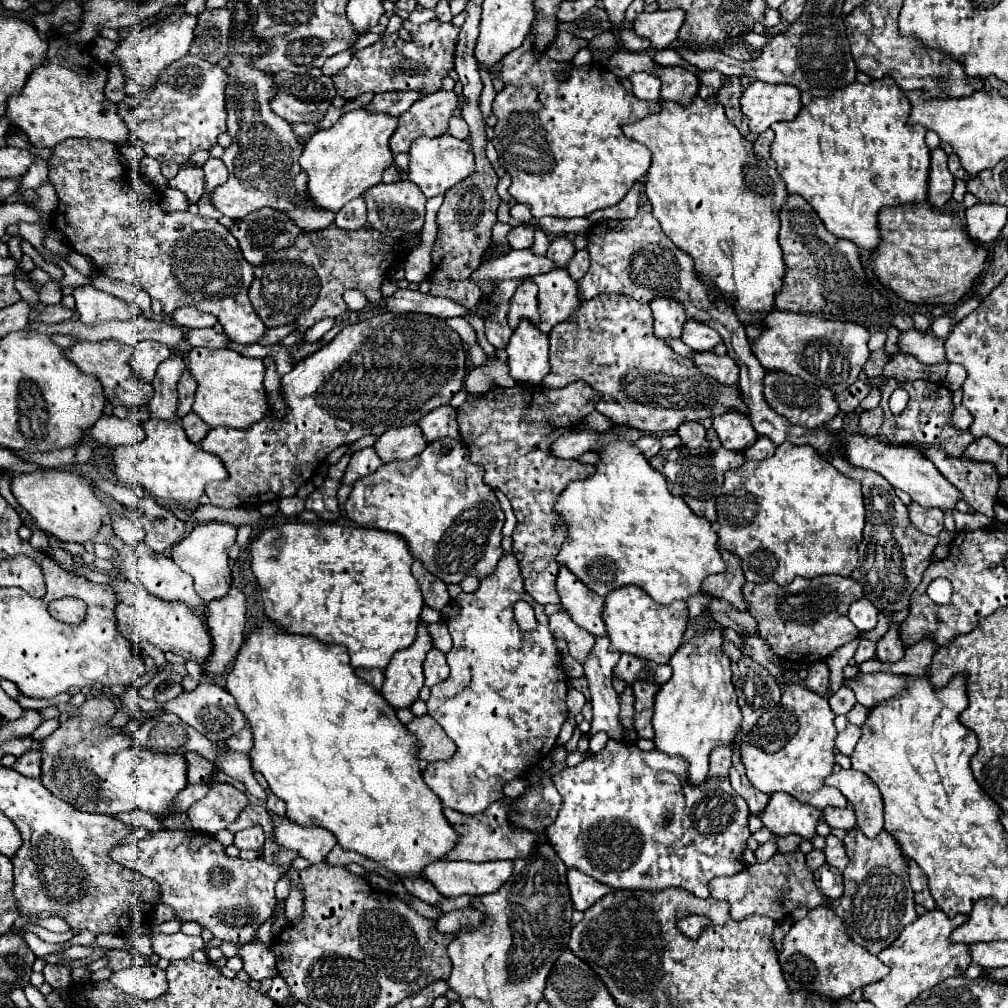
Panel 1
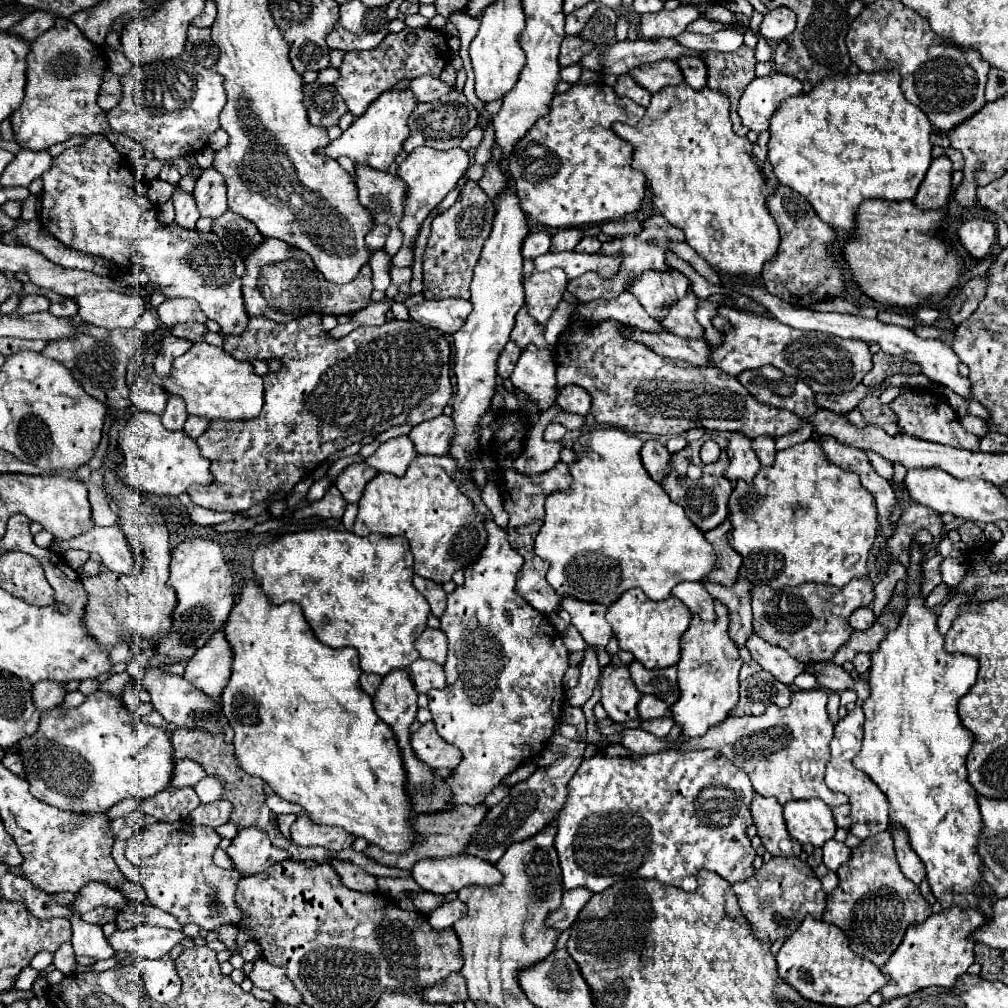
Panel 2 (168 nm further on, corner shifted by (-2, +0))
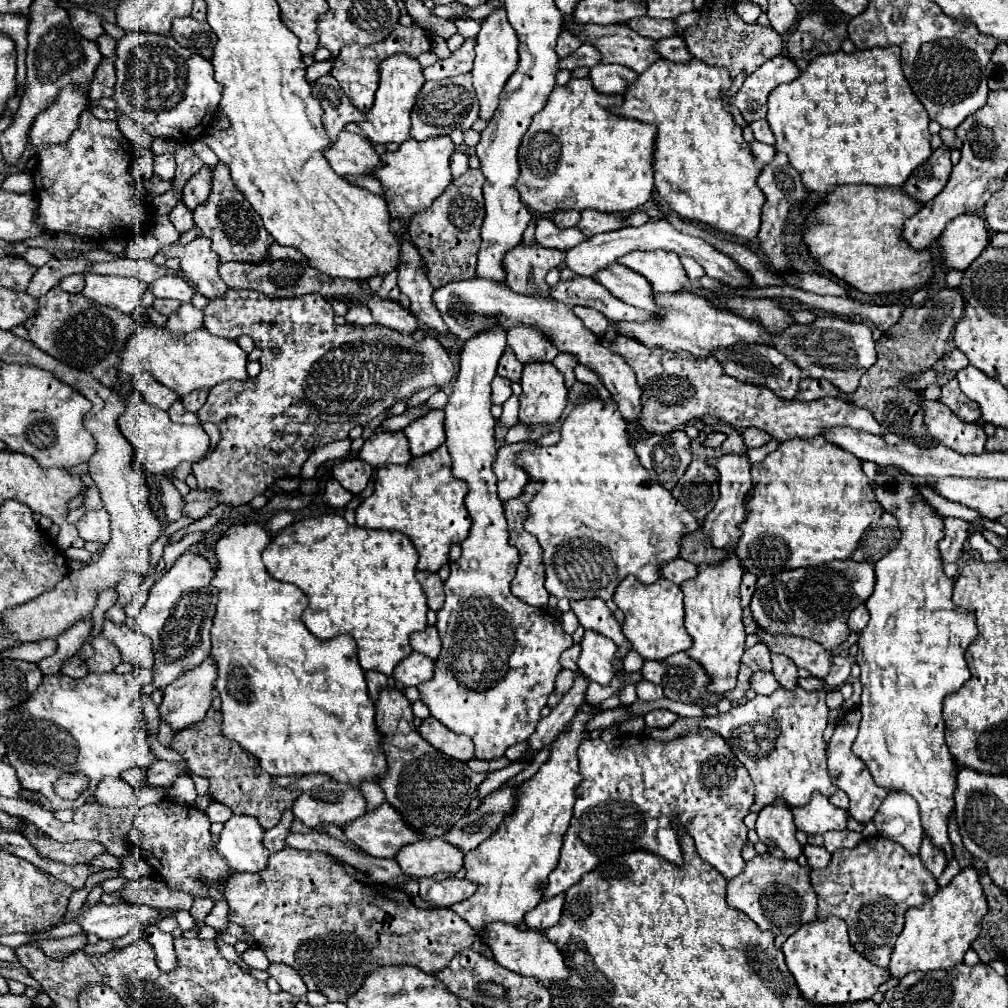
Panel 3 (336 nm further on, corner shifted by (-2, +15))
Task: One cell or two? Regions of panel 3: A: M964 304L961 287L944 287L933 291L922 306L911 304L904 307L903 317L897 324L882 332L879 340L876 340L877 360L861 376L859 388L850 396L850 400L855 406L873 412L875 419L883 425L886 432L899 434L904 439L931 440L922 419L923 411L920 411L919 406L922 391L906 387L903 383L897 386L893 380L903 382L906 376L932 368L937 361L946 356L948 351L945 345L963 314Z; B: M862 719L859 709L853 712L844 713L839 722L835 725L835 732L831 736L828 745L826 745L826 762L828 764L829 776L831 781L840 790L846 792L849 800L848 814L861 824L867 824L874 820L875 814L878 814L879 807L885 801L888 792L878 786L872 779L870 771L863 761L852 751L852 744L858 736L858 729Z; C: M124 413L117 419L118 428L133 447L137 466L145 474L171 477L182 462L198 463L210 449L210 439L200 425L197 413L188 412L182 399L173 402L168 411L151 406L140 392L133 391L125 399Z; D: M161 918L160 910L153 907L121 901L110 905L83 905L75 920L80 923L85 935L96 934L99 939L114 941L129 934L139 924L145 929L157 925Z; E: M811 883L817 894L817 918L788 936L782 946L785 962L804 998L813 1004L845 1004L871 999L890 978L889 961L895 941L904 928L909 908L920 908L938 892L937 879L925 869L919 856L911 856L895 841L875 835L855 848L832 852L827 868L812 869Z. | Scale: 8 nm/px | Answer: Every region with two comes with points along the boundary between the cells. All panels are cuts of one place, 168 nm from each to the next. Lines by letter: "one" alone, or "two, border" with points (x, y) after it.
A: one
B: one
C: two, border (168, 411), (167, 413), (173, 421), (199, 425)
D: one
E: two, border (817, 917), (837, 915), (847, 926), (852, 946), (868, 960), (887, 968)

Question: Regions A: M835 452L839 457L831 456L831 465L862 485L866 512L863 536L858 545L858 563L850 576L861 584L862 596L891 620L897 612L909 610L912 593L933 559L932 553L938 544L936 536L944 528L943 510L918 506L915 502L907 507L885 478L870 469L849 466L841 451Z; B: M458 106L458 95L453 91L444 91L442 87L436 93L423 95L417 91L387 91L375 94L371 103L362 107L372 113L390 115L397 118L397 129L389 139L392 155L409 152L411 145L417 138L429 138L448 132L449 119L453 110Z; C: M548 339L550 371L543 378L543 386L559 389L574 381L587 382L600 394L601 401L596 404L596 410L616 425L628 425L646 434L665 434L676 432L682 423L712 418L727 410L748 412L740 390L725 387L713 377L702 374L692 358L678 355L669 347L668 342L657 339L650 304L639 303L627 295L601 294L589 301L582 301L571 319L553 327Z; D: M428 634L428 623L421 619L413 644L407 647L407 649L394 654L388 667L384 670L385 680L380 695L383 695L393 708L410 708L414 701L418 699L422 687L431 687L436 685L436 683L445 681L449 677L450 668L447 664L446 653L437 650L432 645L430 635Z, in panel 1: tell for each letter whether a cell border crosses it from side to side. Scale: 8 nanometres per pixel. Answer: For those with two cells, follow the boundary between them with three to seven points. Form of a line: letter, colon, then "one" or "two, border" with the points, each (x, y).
A: two, border (908, 507), (907, 515), (910, 522), (921, 532), (935, 536)
B: two, border (422, 94), (410, 107), (397, 118)
C: one
D: two, border (433, 648), (426, 653), (422, 662), (424, 685)

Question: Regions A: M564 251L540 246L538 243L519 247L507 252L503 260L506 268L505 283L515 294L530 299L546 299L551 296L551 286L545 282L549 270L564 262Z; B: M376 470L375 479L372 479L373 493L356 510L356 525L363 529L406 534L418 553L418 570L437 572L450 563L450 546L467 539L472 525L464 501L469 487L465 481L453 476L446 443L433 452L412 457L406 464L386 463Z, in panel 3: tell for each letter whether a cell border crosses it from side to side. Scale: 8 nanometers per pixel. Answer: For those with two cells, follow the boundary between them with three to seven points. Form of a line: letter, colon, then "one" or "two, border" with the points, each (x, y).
A: one
B: one

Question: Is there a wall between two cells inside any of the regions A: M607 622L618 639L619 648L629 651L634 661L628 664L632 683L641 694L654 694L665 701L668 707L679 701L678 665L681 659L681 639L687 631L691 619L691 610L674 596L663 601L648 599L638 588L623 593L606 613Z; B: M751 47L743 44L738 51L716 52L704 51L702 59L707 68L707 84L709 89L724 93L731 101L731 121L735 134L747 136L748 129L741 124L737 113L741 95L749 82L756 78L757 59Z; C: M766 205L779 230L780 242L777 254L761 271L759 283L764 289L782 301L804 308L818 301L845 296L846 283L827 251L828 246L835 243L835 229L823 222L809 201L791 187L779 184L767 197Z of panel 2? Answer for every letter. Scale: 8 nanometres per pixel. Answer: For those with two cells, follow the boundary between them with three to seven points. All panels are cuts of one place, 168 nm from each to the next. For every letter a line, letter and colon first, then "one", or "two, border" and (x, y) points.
A: two, border (634, 660), (638, 660), (651, 669), (675, 666)
B: one
C: one

